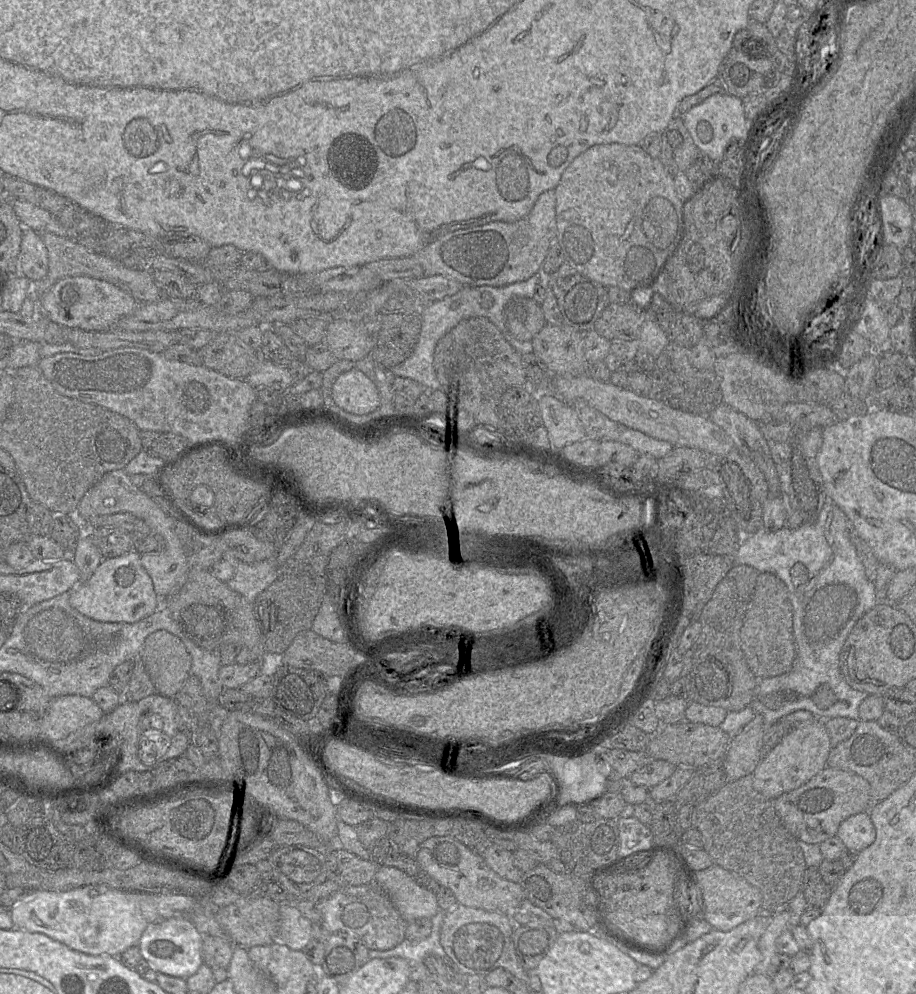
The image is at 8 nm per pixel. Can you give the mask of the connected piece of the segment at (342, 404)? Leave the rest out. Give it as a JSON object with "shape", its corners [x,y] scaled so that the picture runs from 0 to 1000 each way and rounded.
{"shape":[[[390,371],[370,377],[362,387],[361,400],[369,410],[391,419],[404,416],[415,407],[412,389]]]}

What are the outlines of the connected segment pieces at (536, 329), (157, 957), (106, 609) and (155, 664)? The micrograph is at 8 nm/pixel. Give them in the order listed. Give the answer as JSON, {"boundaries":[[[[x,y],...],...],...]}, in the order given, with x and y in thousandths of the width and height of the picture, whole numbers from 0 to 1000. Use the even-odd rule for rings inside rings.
{"boundaries":[[[[559,300],[550,310],[556,335],[567,343],[581,343],[596,327],[591,308],[582,300]]],[[[181,924],[167,928],[156,938],[150,952],[158,967],[172,979],[205,984],[223,969],[222,941],[206,925]]],[[[144,553],[126,561],[115,561],[102,578],[79,593],[76,609],[90,619],[115,627],[147,627],[166,619],[176,610],[167,586],[153,564],[154,557]]],[[[180,634],[165,637],[158,644],[153,663],[170,693],[180,701],[190,701],[209,678],[209,661],[198,644]]]]}

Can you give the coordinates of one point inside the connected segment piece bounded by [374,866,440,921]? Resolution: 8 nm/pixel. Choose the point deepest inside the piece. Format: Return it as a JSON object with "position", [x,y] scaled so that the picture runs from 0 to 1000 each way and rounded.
{"position":[450,906]}

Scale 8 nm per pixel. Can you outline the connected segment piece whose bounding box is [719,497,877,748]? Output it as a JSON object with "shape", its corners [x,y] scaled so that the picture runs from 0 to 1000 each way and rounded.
{"shape":[[[903,500],[903,505],[900,507],[896,515],[894,516],[893,521],[889,526],[878,526],[872,531],[855,530],[848,534],[840,534],[832,530],[822,538],[817,540],[812,544],[810,549],[806,552],[801,561],[801,569],[817,568],[824,571],[829,576],[843,576],[847,578],[849,581],[852,581],[858,589],[861,597],[861,603],[865,609],[866,635],[867,635],[867,644],[868,644],[868,651],[869,651],[869,661],[866,667],[866,671],[864,675],[861,675],[860,677],[857,677],[852,680],[829,683],[828,685],[826,692],[831,699],[856,698],[854,699],[854,709],[850,710],[848,713],[838,713],[831,705],[822,702],[819,707],[819,710],[816,710],[811,714],[794,716],[791,724],[785,730],[787,734],[793,736],[794,738],[798,740],[806,738],[823,722],[824,718],[830,718],[833,720],[835,725],[835,735],[836,735],[837,731],[841,731],[842,729],[849,726],[853,722],[871,714],[883,715],[891,722],[895,724],[902,724],[901,731],[906,741],[907,753],[913,751],[917,746],[925,744],[933,736],[939,726],[938,714],[937,714],[938,709],[943,703],[948,701],[949,698],[947,696],[933,694],[924,687],[921,681],[917,676],[916,659],[927,637],[929,636],[930,632],[933,630],[936,625],[957,608],[957,597],[955,593],[955,587],[953,585],[950,585],[945,579],[943,569],[939,561],[937,560],[934,551],[929,543],[929,536],[930,536],[930,531],[925,519],[908,503],[906,502],[904,503],[904,500]]]}

